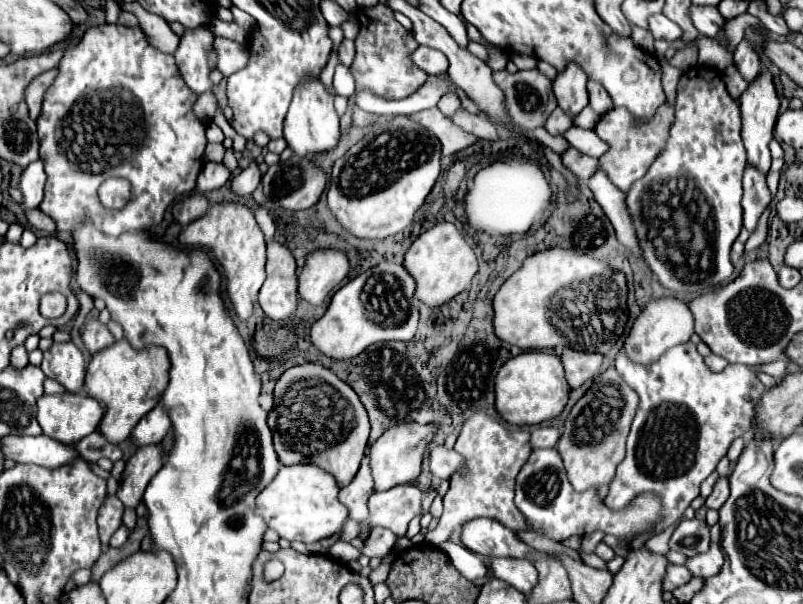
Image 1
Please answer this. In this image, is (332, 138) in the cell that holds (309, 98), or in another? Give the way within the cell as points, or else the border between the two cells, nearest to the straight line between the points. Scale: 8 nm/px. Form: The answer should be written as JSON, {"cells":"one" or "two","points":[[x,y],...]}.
{"cells":"one","points":[[316,120]]}

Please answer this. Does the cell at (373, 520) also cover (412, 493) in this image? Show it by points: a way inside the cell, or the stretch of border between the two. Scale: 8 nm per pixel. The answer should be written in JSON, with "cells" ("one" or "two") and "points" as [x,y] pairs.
{"cells":"one","points":[[392,505]]}

